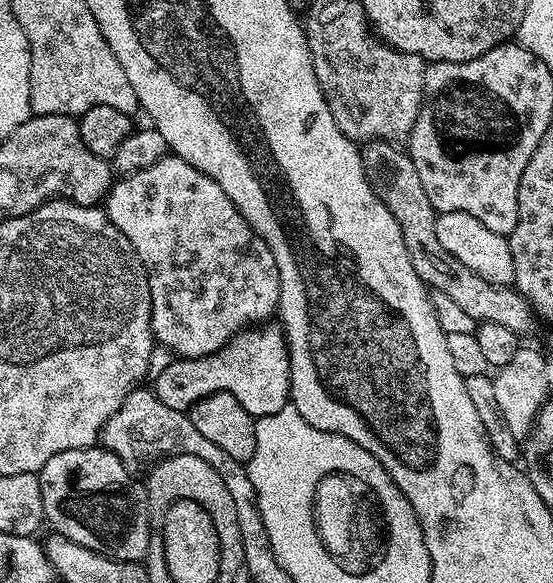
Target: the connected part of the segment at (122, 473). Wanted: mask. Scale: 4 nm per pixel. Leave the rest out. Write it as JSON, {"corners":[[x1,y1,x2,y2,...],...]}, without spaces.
{"corners":[[105,447,73,449,52,455,38,472,40,495,46,512,45,520,55,533,72,539,72,543,101,551,105,557,131,563,145,562,150,546,150,508,146,502,146,486,133,477,131,466]]}

